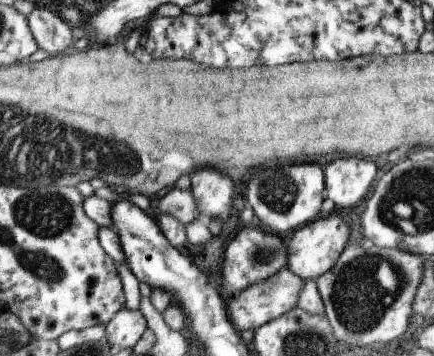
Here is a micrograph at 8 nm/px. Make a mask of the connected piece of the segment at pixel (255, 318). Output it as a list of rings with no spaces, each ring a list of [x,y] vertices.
[[[287,267],[279,269],[268,279],[247,285],[238,293],[224,296],[226,314],[233,328],[240,333],[242,330],[255,330],[262,324],[269,322],[291,310],[297,302],[299,289],[302,288],[304,280],[295,276]]]

